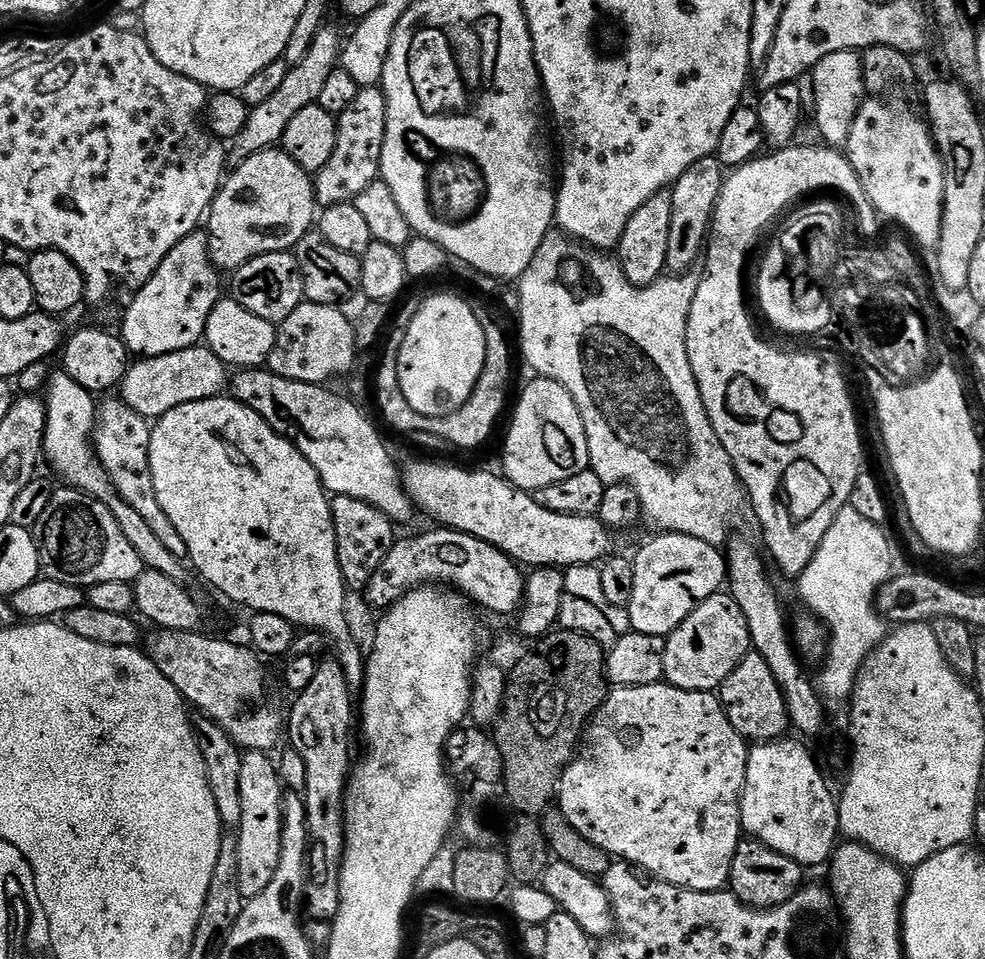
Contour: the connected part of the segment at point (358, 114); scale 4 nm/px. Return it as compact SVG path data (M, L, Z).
M361 87L354 103L339 113L336 126L336 147L327 164L315 173L313 188L316 192L316 203L325 208L330 205L351 203L358 193L365 192L378 179L378 148L384 141L386 130L386 106L379 87Z

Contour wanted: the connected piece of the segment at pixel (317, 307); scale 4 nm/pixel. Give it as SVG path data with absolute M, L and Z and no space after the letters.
M301 302L277 327L276 345L267 362L272 375L307 384L327 385L343 372L353 371L358 355L356 324L348 321L344 310L335 304Z

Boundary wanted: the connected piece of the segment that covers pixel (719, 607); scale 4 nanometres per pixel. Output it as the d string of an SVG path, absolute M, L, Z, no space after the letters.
M728 594L714 595L698 605L666 637L664 680L682 690L712 692L744 661L751 648L747 620L738 602Z

